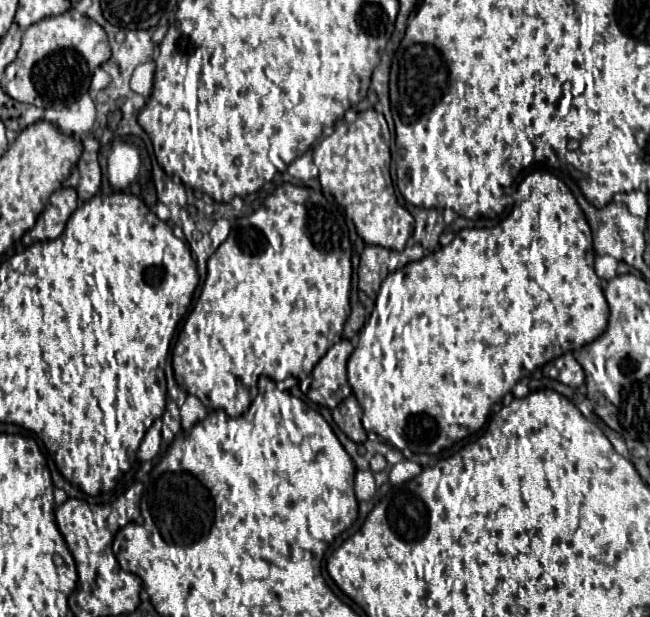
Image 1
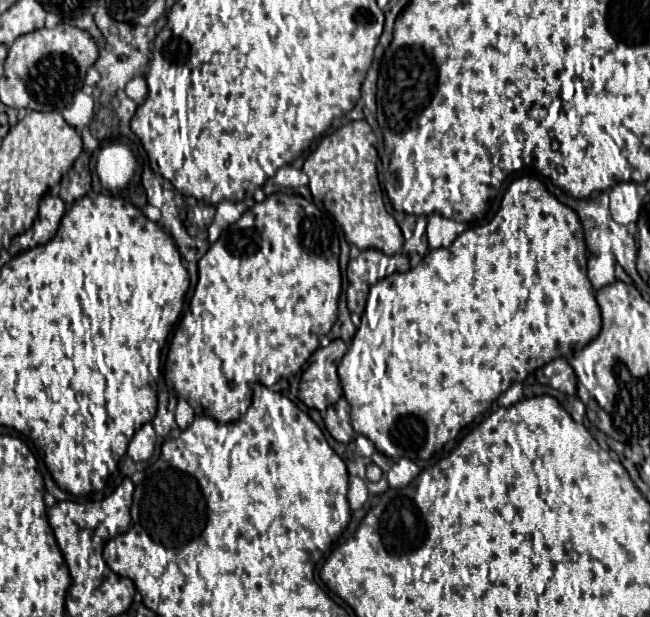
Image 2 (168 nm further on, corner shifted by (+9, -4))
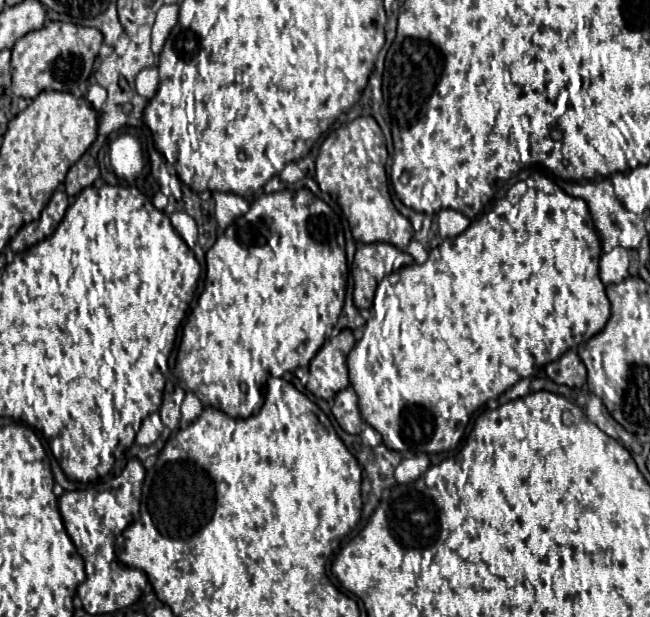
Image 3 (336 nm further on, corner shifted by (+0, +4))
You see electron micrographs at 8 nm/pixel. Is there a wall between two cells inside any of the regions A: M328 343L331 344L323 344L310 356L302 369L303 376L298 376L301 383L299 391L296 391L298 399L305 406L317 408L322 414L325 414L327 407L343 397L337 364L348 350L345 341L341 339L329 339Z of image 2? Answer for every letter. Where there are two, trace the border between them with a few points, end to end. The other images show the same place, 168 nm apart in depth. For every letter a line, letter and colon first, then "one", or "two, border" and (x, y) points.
A: one

